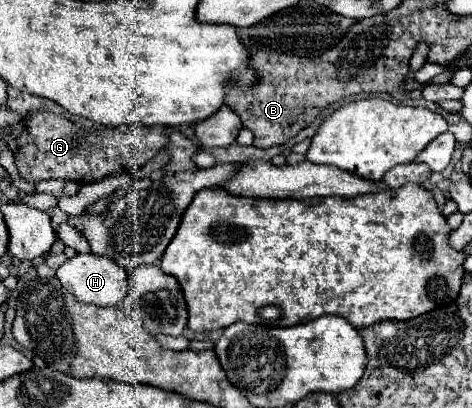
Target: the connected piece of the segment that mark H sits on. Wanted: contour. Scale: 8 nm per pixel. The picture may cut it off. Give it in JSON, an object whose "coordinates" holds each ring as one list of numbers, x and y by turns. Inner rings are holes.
{"coordinates":[[77,253,75,257,67,259,59,269,57,269,57,279,61,285,77,297,81,303,93,303,99,307,121,307,123,297,129,291,129,277,123,267,115,265,109,257,97,257,93,253]]}

